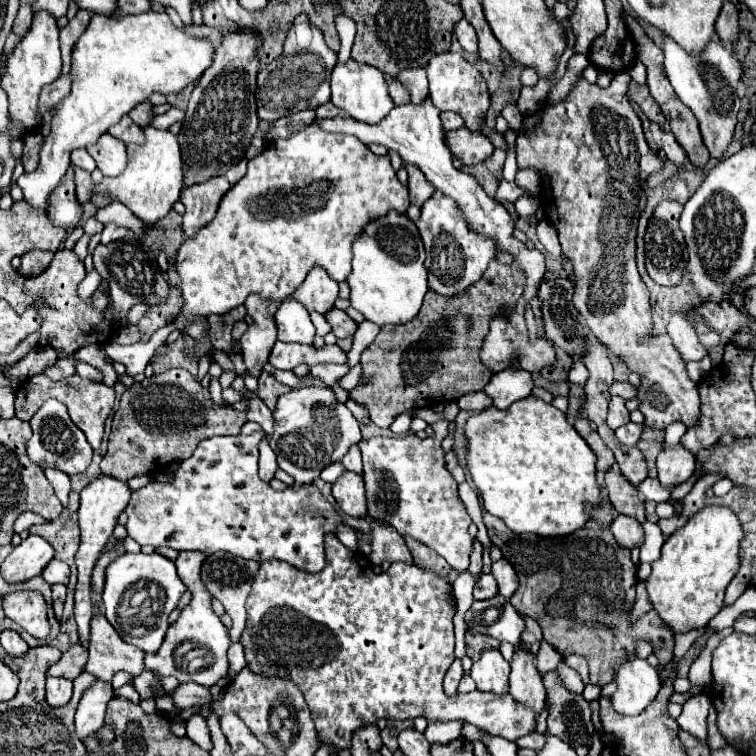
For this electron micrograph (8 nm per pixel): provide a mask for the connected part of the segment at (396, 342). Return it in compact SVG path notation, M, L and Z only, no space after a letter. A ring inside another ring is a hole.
M497 260L489 264L479 282L461 294L443 296L429 290L419 314L411 322L403 326L383 326L373 344L363 350L361 380L369 382L359 382L349 390L351 400L369 410L371 422L387 428L403 410L431 408L483 390L493 372L479 360L481 344L491 320L509 316L509 310L519 298L521 282Z

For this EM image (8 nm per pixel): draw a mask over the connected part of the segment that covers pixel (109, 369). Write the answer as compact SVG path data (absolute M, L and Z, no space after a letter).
M103 344L83 346L81 350L75 352L75 360L83 360L83 362L91 364L93 368L97 368L103 374L103 382L107 386L113 386L117 382L117 372L115 372L111 360L107 358L107 352L105 352Z

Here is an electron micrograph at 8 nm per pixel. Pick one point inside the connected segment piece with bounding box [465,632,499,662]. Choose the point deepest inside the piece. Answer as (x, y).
(475, 642)

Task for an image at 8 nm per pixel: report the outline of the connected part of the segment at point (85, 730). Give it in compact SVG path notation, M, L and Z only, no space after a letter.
M95 682L81 698L75 714L75 734L85 740L91 736L103 722L107 702L113 698L113 688L109 682Z

